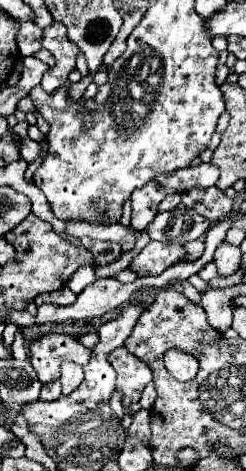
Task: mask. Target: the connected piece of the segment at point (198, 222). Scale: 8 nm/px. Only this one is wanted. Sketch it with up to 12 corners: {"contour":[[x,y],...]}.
{"contour":[[179,205],[145,227],[153,241],[183,245],[209,229],[193,209]]}

